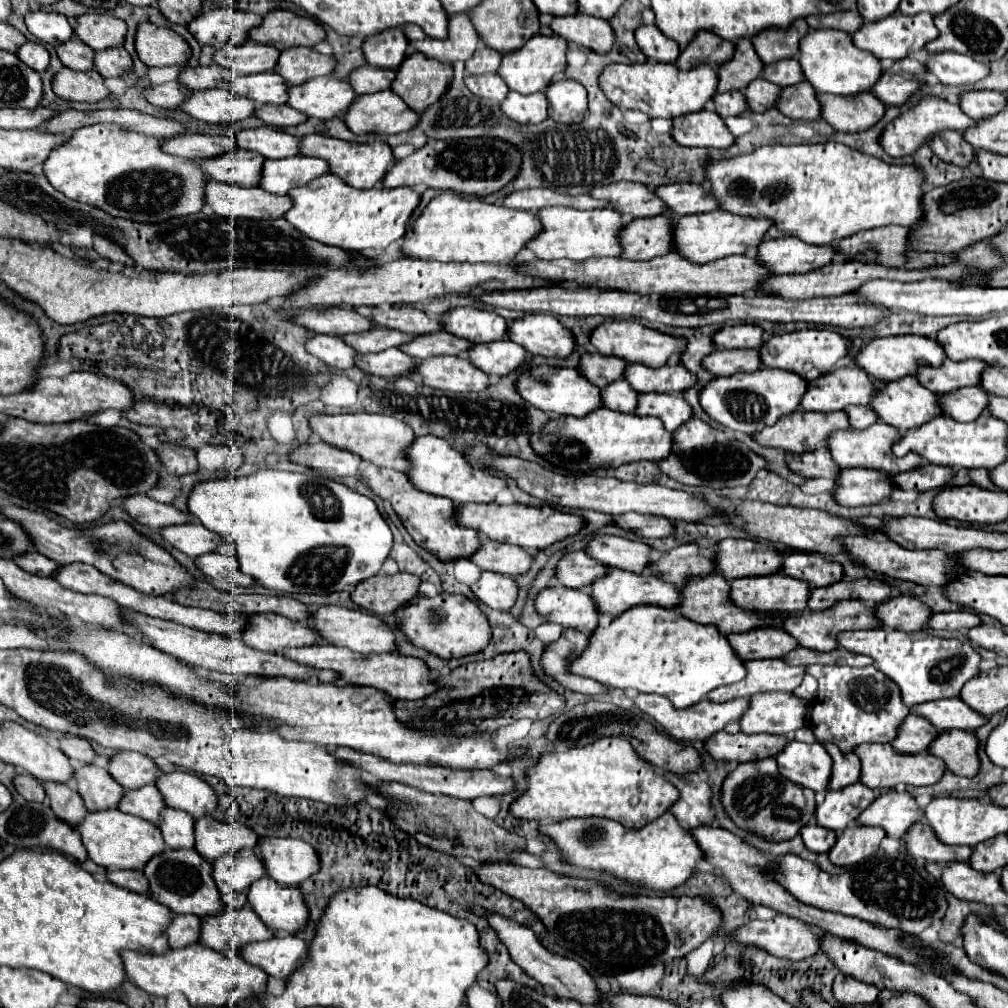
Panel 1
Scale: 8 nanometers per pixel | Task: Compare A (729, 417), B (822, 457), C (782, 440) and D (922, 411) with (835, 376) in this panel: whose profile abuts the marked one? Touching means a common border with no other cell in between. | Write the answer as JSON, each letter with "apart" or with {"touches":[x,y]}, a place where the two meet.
{"A":{"touches":[803,394]},"B":"apart","C":{"touches":[820,411]},"D":{"touches":[872,394]}}

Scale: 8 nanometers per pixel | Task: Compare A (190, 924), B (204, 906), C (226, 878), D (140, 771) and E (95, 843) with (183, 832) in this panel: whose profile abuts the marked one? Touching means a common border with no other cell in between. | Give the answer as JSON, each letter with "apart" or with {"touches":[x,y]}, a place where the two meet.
{"A":"apart","B":{"touches":[178,848]},"C":"apart","D":"apart","E":{"touches":[160,834]}}

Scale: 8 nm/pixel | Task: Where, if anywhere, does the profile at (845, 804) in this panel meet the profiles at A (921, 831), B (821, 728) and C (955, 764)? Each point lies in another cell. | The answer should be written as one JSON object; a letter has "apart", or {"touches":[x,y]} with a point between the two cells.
{"A":"apart","B":"apart","C":"apart"}

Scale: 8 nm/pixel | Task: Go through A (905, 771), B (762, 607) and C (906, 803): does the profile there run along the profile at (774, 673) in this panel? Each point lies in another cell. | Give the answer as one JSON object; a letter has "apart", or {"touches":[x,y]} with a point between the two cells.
{"A":"apart","B":"apart","C":"apart"}

